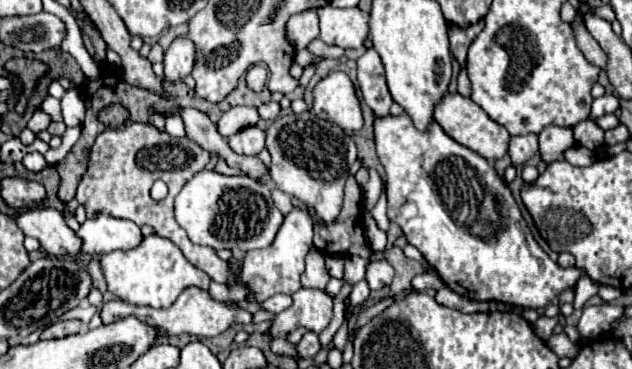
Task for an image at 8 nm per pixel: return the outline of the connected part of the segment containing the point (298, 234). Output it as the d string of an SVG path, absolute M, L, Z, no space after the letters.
M292 209L290 215L284 217L284 223L276 235L276 241L268 249L248 251L242 261L242 283L250 289L246 299L252 303L264 303L268 297L276 293L292 295L300 285L300 275L304 271L304 257L312 247L312 219L304 209Z

